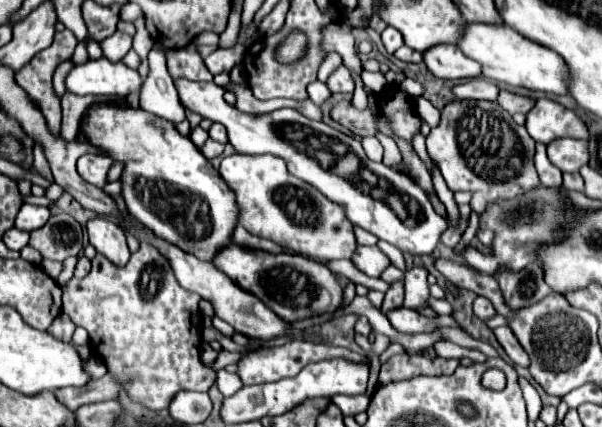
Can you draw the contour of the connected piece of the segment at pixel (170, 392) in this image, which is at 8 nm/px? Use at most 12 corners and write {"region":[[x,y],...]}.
{"region":[[149,242],[63,288],[133,402],[207,392],[199,300]]}

